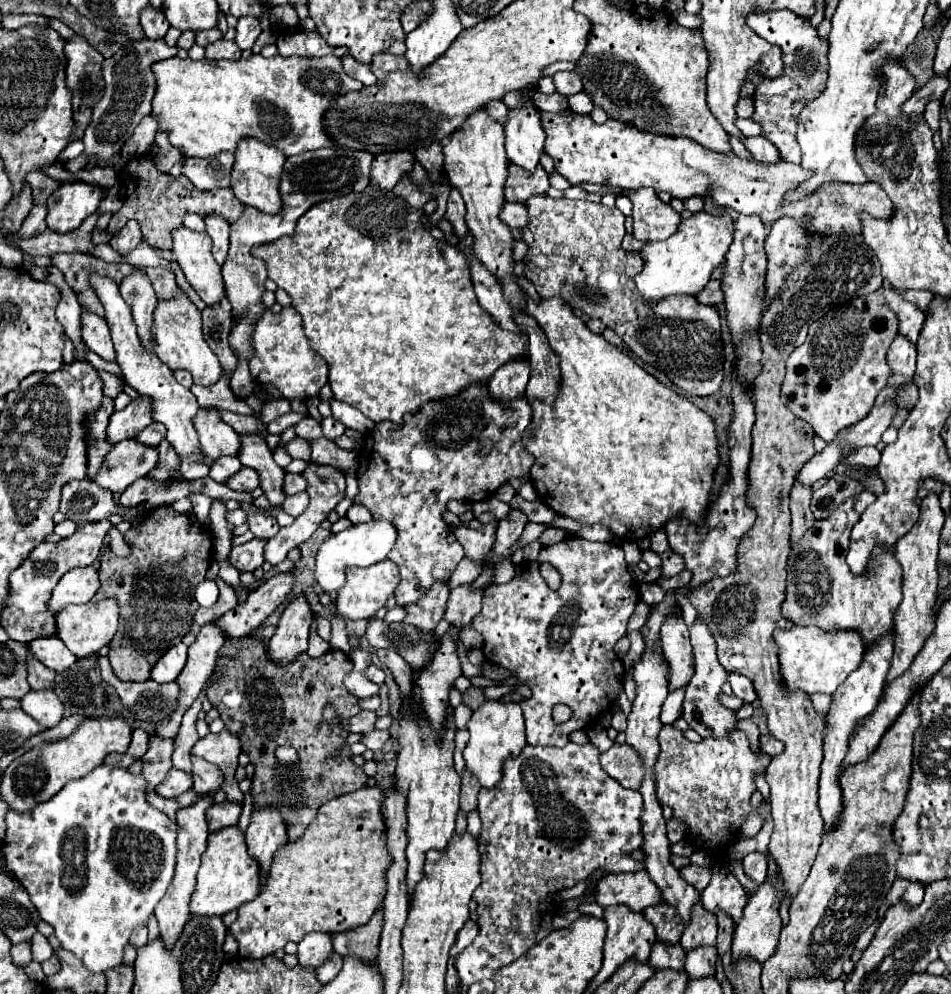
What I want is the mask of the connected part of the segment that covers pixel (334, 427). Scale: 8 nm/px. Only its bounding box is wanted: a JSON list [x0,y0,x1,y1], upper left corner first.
[322,416,346,440]

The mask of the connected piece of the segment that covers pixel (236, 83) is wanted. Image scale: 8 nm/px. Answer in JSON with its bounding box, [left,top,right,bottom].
[152,54,362,158]

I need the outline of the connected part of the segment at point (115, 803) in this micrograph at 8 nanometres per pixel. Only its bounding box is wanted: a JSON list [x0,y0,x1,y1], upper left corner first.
[2,764,176,974]

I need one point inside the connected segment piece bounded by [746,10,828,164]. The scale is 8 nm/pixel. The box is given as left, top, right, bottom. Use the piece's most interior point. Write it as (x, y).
(777, 101)

